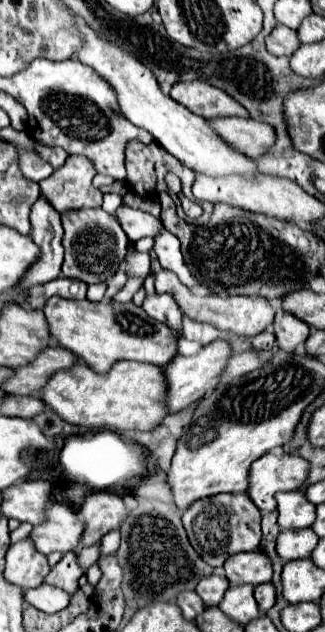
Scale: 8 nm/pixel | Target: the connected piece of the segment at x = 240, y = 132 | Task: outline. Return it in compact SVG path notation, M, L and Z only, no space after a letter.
M213 118L207 124L237 152L257 158L269 150L269 136L271 144L275 142L275 132L269 124L257 122L251 118Z

